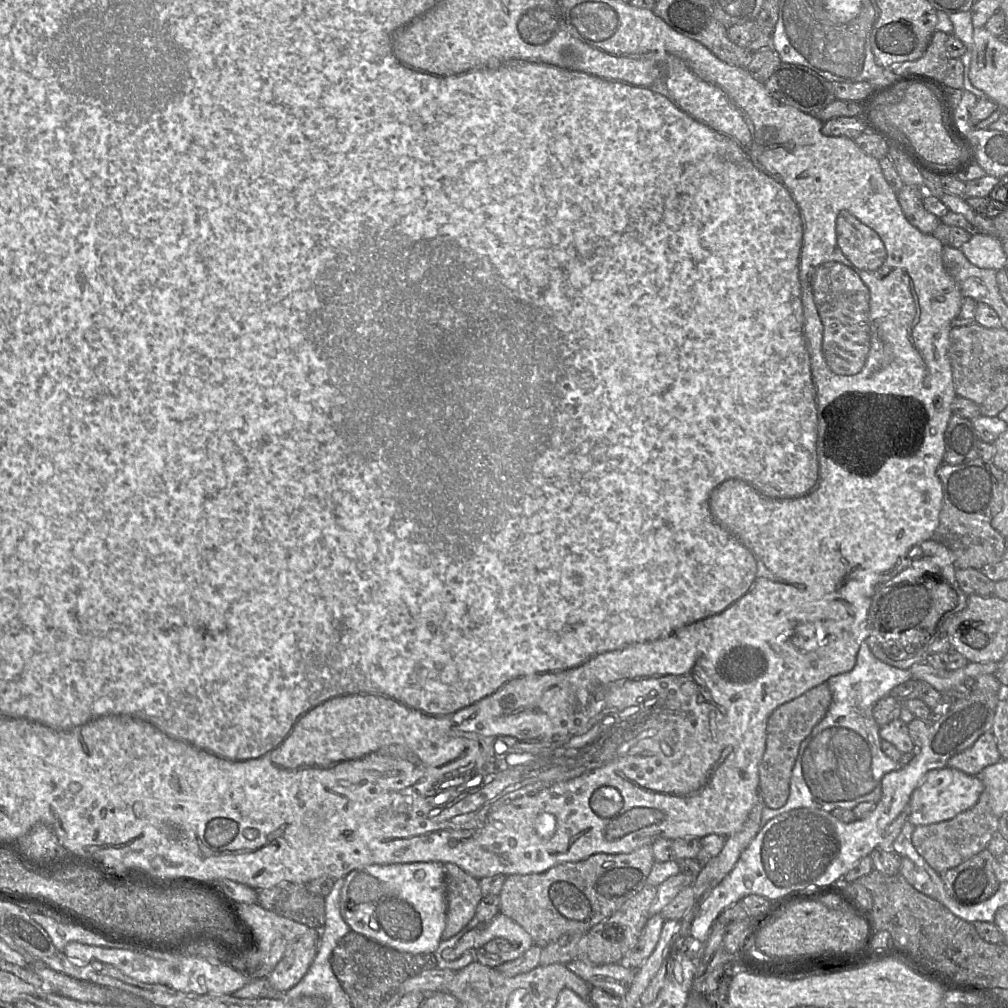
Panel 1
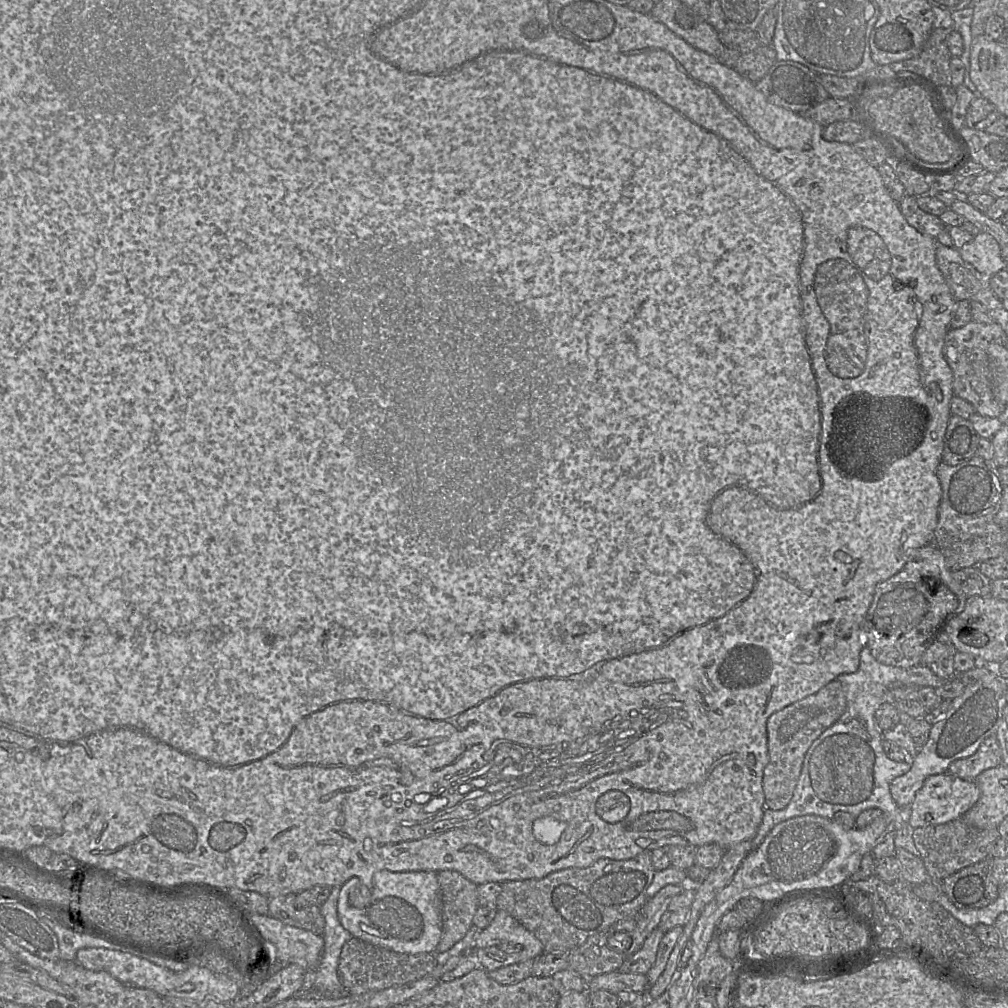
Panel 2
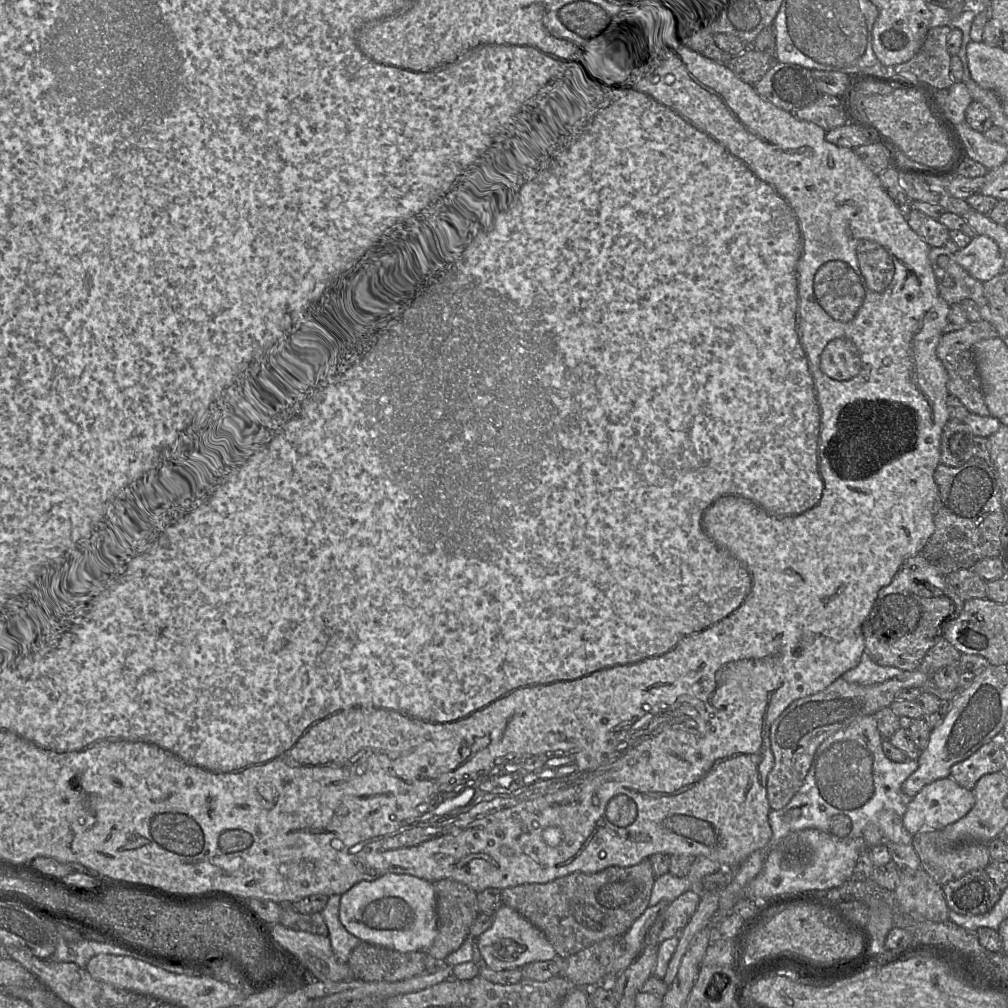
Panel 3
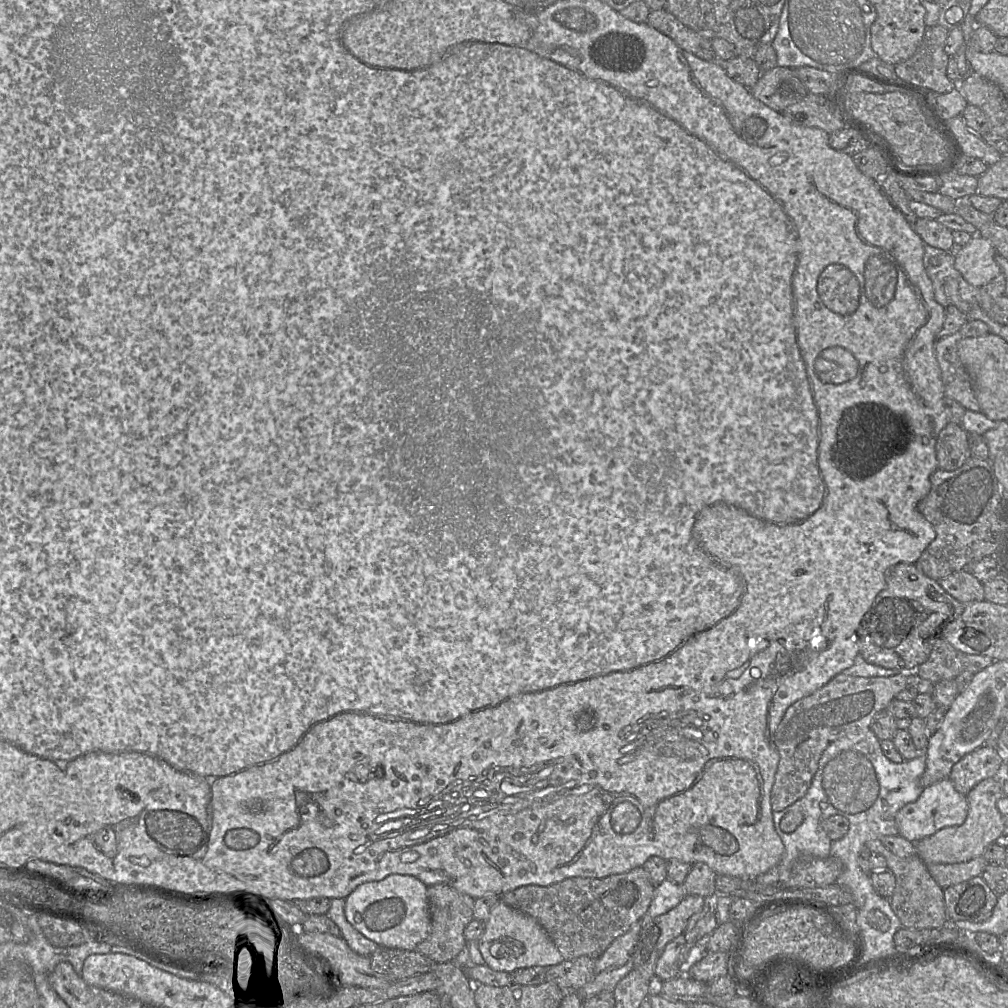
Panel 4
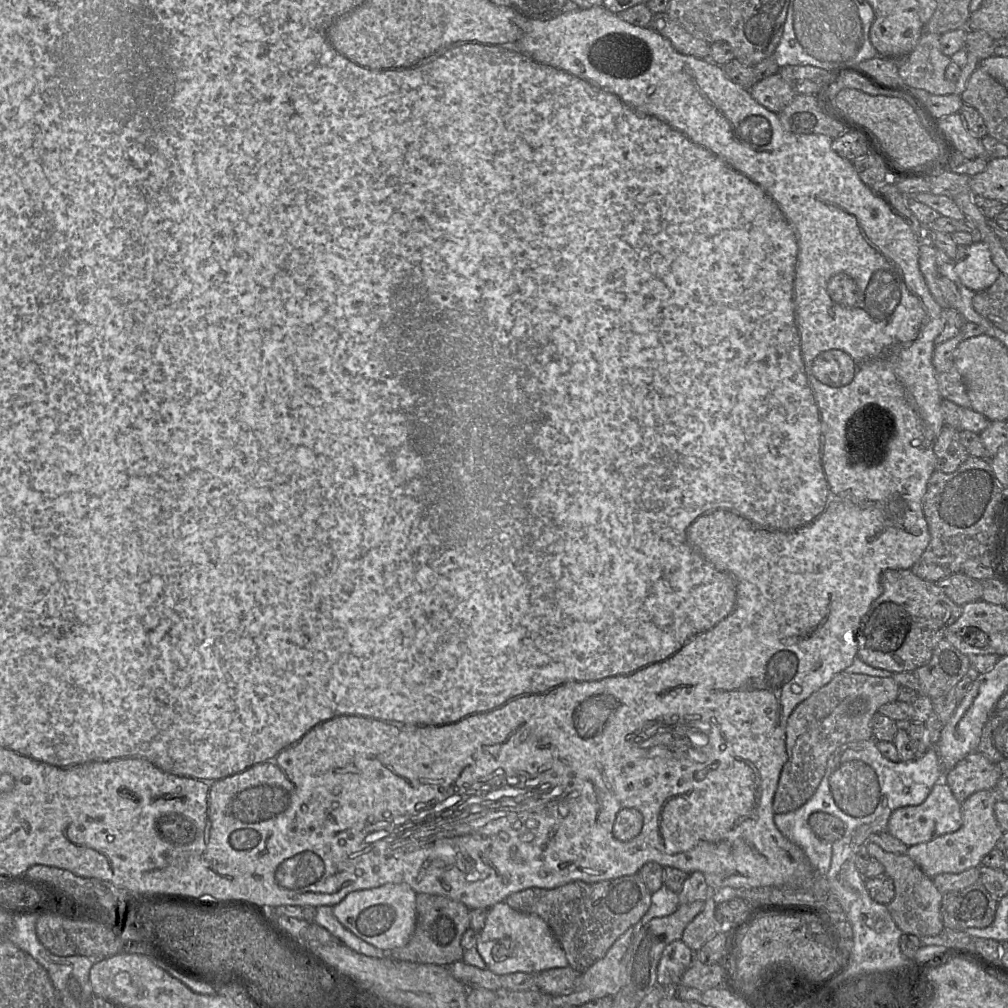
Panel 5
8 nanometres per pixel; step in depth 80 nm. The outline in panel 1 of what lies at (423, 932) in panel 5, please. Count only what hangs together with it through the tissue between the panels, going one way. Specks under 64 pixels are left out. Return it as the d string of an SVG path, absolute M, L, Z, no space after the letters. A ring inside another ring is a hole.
M453 863L444 864L446 886L446 926L442 939L449 939L464 928L475 916L483 896L479 880Z

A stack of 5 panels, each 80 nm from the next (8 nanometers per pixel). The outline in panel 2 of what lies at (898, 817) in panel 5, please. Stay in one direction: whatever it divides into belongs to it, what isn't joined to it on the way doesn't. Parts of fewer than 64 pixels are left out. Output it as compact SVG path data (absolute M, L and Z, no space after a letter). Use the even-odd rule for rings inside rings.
M950 773L927 777L922 787L916 792L912 804L907 809L907 821L915 828L928 825L944 824L961 818L980 797L980 789L973 781L965 781Z

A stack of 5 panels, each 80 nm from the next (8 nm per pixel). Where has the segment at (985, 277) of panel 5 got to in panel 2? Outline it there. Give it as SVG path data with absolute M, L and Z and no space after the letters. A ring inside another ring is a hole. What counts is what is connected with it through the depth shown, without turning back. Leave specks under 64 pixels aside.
M979 232L959 248L962 259L980 273L992 276L1004 269L1001 249L993 236Z

